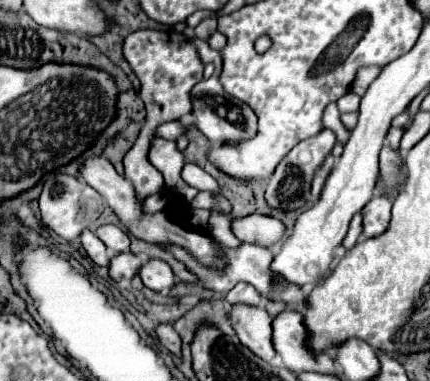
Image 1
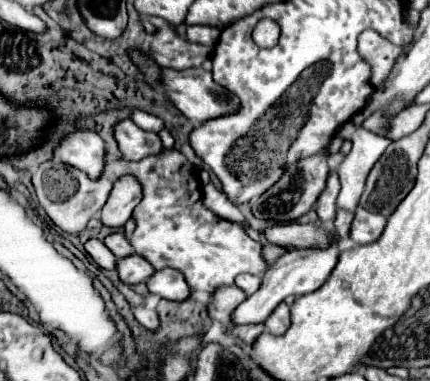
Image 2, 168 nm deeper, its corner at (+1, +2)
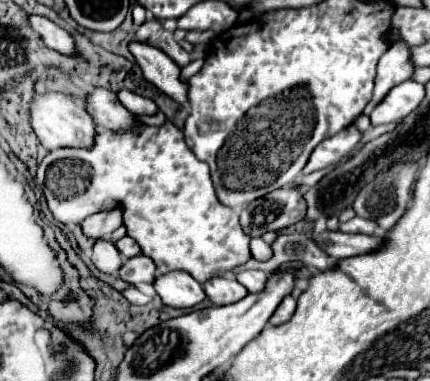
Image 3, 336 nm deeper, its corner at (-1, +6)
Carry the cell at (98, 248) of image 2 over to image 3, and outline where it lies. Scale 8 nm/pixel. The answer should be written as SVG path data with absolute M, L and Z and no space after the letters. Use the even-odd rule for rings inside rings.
M96 240L92 262L104 274L116 274L122 266L122 260L120 260L116 246L112 242L106 242L106 240Z

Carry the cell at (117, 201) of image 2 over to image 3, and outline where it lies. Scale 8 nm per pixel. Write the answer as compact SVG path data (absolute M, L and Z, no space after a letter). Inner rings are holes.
M116 206L114 210L106 210L106 212L96 212L92 216L88 216L82 222L82 232L88 238L102 238L106 234L112 234L116 228L122 226L122 208Z

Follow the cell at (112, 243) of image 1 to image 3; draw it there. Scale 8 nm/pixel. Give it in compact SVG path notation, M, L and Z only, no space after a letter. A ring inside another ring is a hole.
M124 236L124 238L116 240L114 246L118 248L118 252L120 252L124 258L132 258L132 256L138 256L138 254L140 254L140 246L138 246L130 236Z

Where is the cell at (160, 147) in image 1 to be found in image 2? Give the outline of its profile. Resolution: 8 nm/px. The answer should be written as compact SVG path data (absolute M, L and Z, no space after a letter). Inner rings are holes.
M128 118L114 124L114 138L126 160L142 160L144 156L158 154L162 150L162 142L158 134L140 130Z

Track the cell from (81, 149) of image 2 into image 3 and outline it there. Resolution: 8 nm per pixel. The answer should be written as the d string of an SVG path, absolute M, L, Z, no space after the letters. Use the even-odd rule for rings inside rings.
M42 94L32 104L32 128L46 150L58 148L92 148L96 138L96 124L82 104L68 94Z

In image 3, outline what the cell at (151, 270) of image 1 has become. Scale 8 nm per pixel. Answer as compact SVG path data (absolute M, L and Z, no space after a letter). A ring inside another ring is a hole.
M174 270L170 274L158 276L154 280L154 288L162 302L172 308L192 308L206 298L202 286L194 282L194 278L184 270Z

